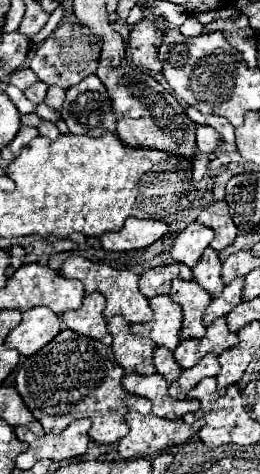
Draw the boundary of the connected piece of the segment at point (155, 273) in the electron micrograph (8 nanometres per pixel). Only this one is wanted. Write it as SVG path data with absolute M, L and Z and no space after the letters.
M180 263L146 269L140 277L140 291L148 299L156 297L156 295L170 293L170 283L174 277L192 279L192 269L188 265L180 265Z

